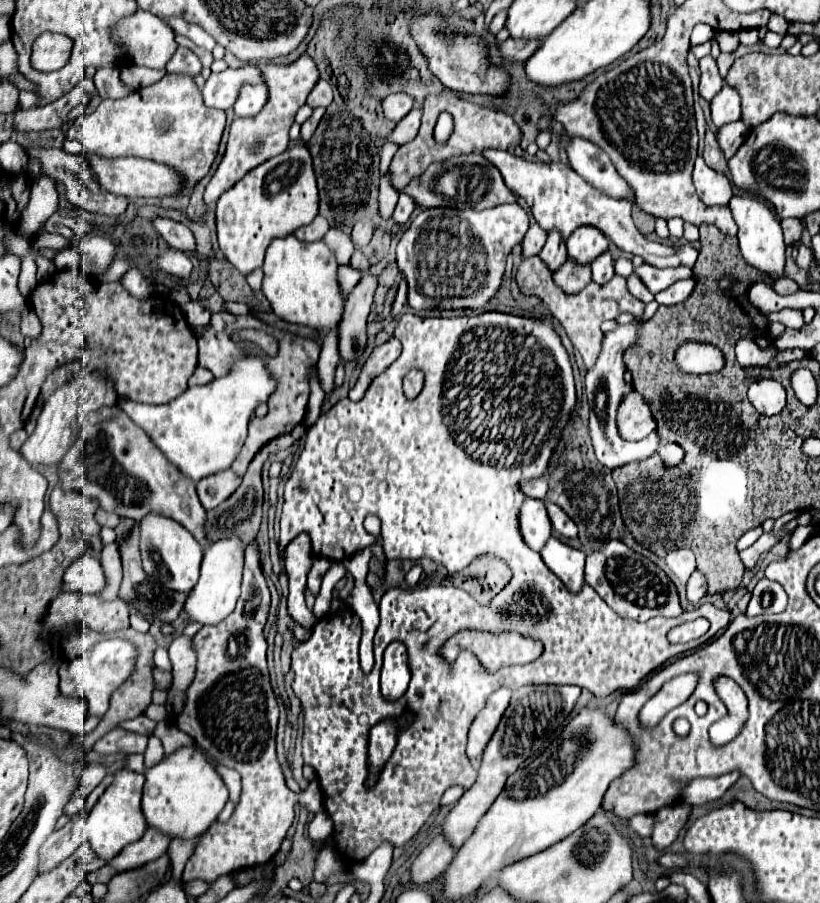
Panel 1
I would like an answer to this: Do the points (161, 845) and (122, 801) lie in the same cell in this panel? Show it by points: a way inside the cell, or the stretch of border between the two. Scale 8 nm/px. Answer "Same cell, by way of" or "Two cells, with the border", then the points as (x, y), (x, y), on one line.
Two cells, with the border (108, 861), (117, 856), (127, 844), (140, 840), (148, 827)

